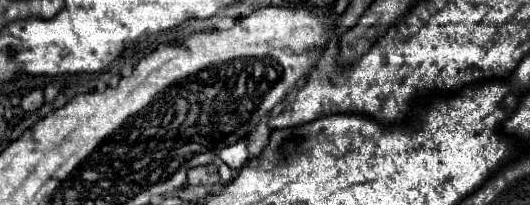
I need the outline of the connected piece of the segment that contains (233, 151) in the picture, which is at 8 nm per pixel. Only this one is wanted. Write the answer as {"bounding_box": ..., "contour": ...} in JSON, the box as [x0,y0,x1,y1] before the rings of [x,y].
{"bounding_box":[217,140,247,170],"contour":[[[241,140],[241,142],[233,144],[233,146],[221,148],[217,156],[219,156],[231,170],[239,170],[239,168],[245,164],[245,160],[247,160],[247,146],[245,146],[245,140]]]}

